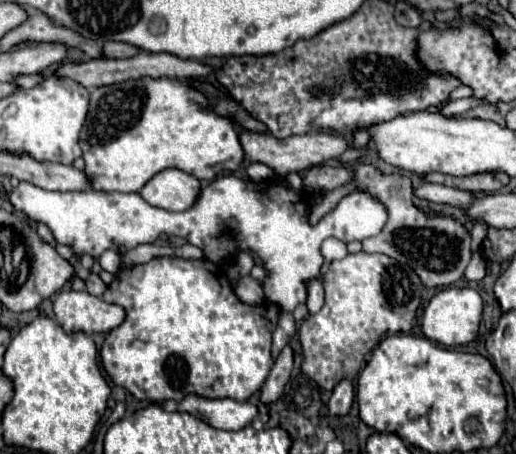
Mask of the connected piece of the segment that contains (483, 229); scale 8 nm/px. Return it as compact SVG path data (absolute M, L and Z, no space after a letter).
M478 220L474 226L472 226L472 252L476 252L476 248L482 244L482 240L486 238L486 232L488 232L488 224L484 220Z

